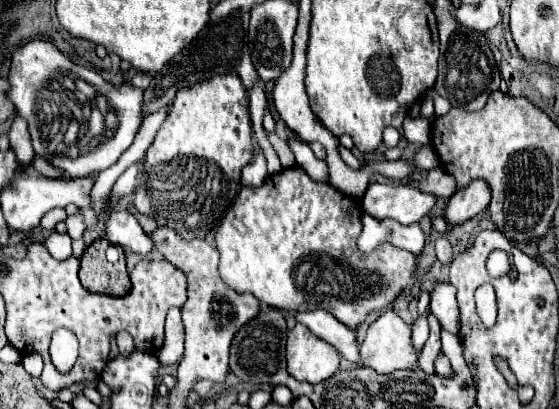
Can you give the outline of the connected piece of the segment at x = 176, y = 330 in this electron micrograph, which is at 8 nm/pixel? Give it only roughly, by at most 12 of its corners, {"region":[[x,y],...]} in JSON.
{"region":[[180,309],[166,317],[166,339],[156,357],[172,365],[184,355]]}

